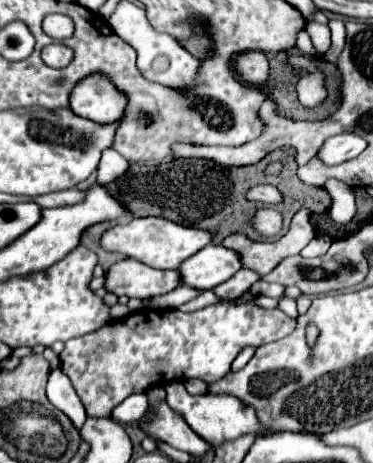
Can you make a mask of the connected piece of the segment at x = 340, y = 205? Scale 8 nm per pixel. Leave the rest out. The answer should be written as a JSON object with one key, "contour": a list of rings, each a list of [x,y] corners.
{"contour":[[[328,180],[324,186],[330,196],[332,196],[332,208],[330,208],[330,218],[338,224],[350,224],[352,218],[356,216],[356,202],[354,202],[354,190],[346,186],[344,182],[338,180]]]}

